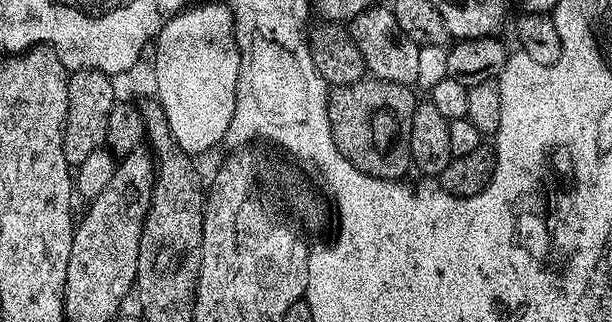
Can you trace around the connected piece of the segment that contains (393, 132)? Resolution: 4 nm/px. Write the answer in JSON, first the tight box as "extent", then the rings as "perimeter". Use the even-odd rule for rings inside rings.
{"extent":[328,78,416,181],"perimeter":[[[363,78],[348,86],[334,88],[329,93],[328,122],[332,126],[332,138],[338,147],[338,153],[356,170],[381,180],[401,181],[406,171],[411,171],[410,139],[412,138],[412,114],[416,107],[416,99],[410,93],[411,89],[404,84],[394,84],[375,78]]]}

